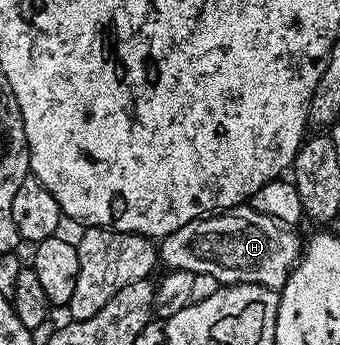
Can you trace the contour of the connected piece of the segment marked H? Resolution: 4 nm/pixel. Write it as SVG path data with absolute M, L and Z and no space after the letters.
M248 204L239 205L235 209L226 209L224 211L218 211L212 215L206 215L199 218L197 221L191 221L179 227L179 231L174 233L168 233L167 236L160 238L159 241L159 261L166 270L171 269L182 269L188 273L194 275L211 275L211 279L215 279L218 283L218 286L224 287L227 285L262 285L268 289L275 289L280 291L287 283L289 274L292 273L293 268L297 265L298 261L301 260L303 256L303 241L300 241L295 234L292 233L292 228L286 227L278 218L269 217L265 213L261 213L258 209L250 207Z

